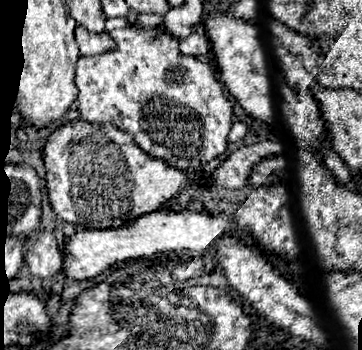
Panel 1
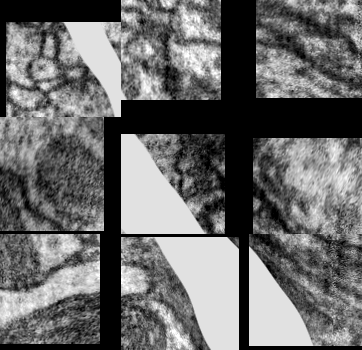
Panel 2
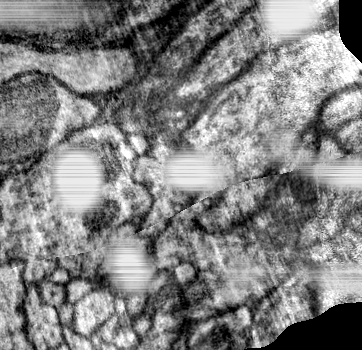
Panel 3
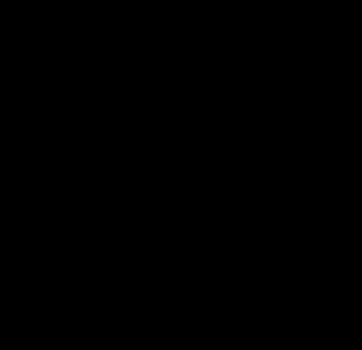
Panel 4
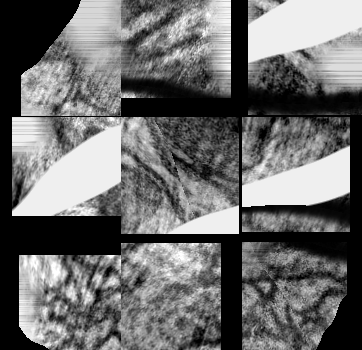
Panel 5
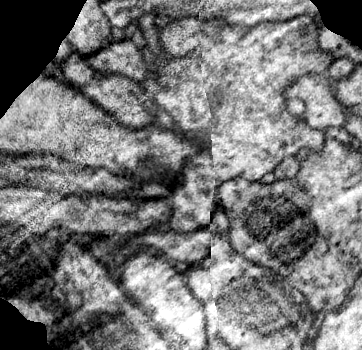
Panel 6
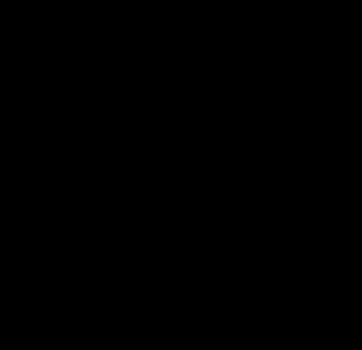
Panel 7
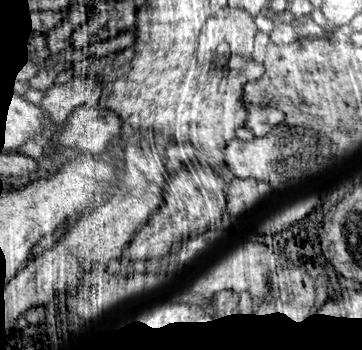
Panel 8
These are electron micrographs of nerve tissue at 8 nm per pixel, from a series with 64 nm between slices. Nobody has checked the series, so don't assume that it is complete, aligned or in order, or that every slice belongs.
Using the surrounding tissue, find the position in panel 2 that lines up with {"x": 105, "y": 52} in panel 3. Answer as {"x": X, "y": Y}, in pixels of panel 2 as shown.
{"x": 143, "y": 289}

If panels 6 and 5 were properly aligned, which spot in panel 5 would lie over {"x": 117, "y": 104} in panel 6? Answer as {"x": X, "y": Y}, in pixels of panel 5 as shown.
{"x": 286, "y": 254}

